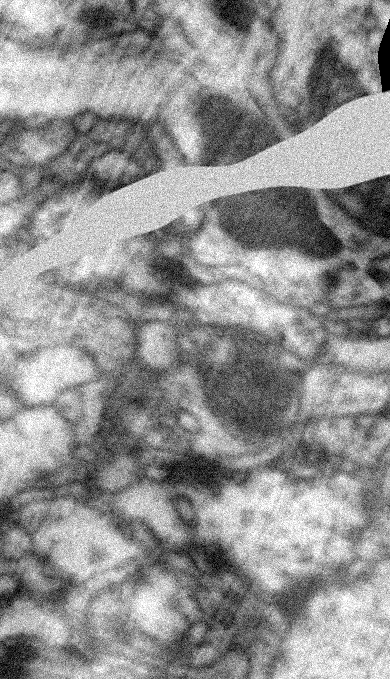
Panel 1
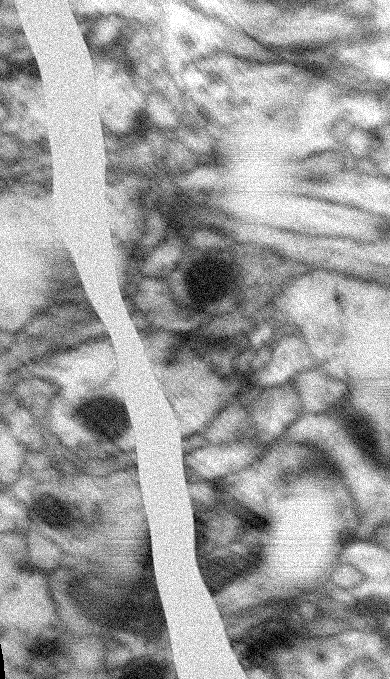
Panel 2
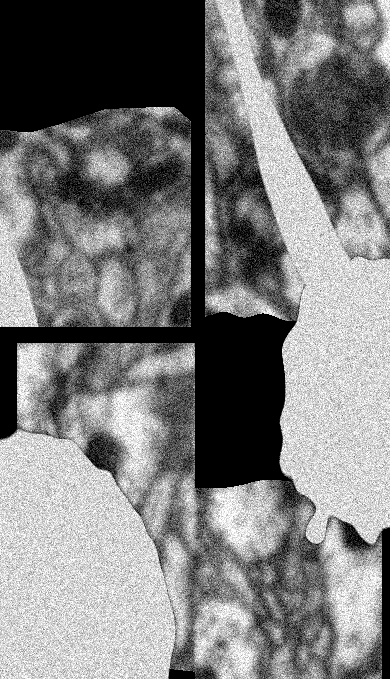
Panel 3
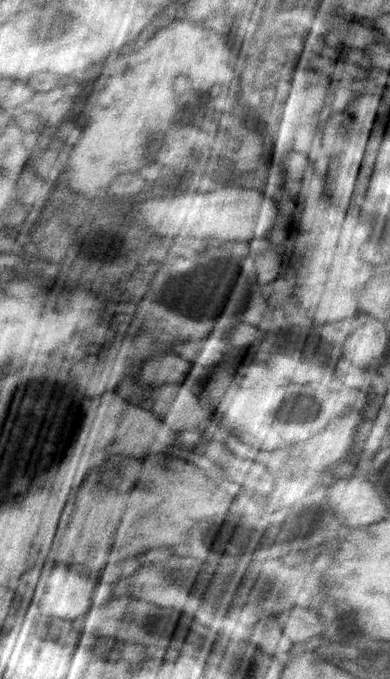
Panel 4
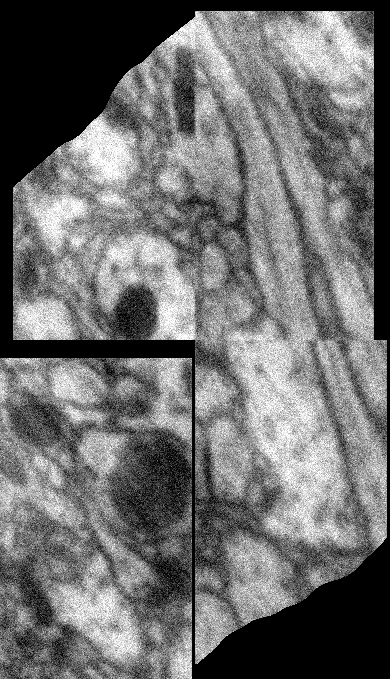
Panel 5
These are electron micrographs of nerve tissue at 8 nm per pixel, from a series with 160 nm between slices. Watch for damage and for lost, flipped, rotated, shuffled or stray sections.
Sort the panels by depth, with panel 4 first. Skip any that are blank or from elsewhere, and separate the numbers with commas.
4, 2, 5, 3, 1

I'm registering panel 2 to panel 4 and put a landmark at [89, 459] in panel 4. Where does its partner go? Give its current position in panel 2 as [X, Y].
[309, 462]

